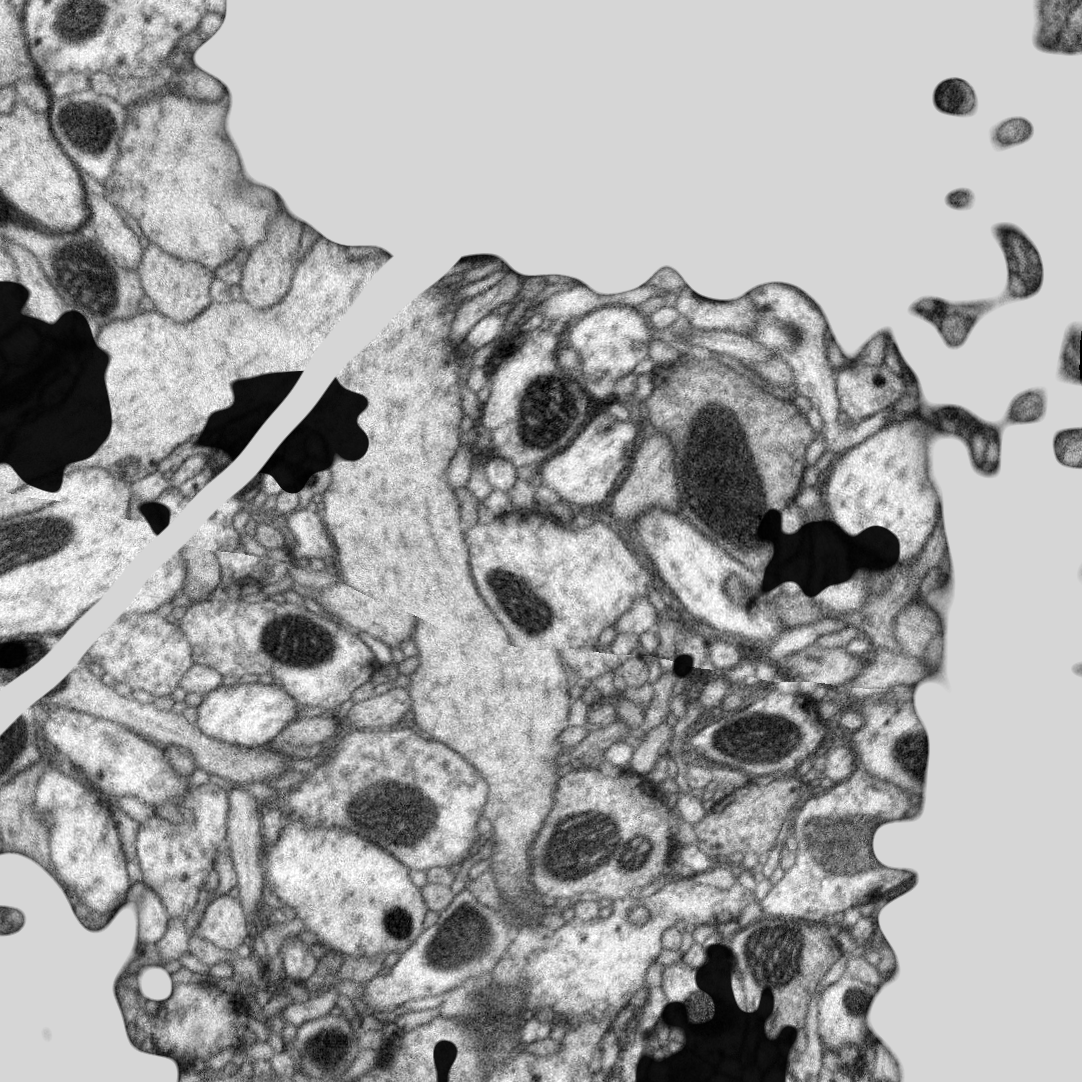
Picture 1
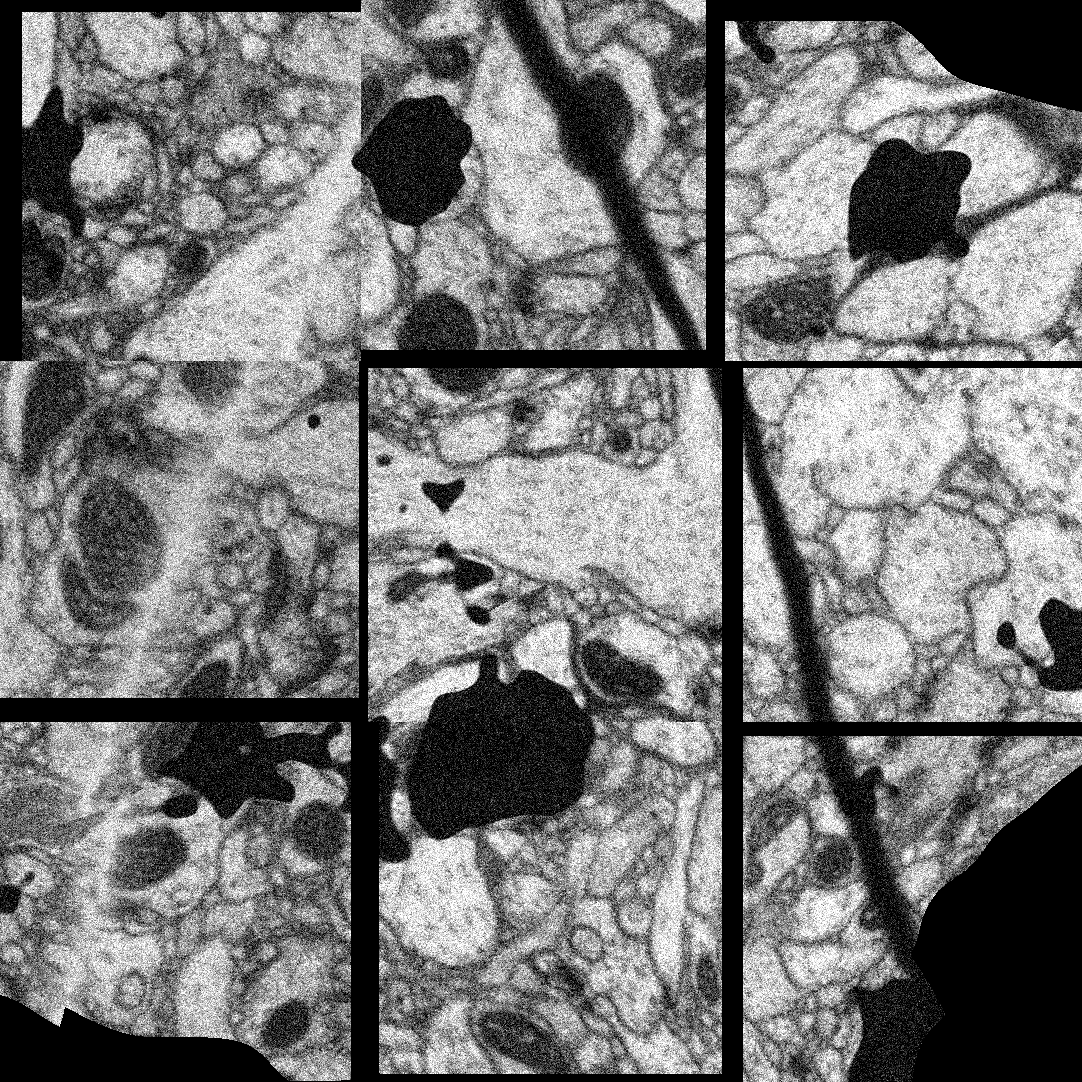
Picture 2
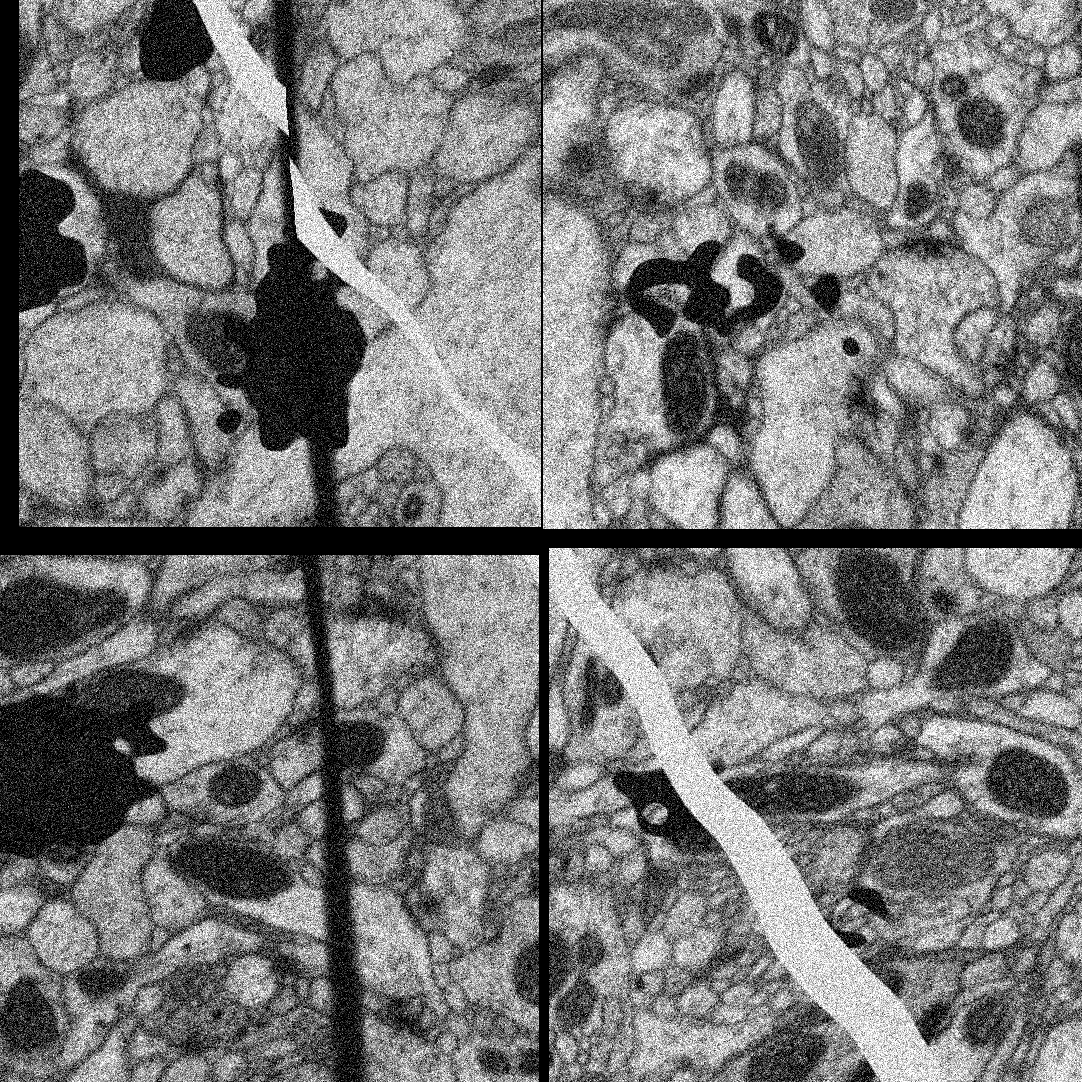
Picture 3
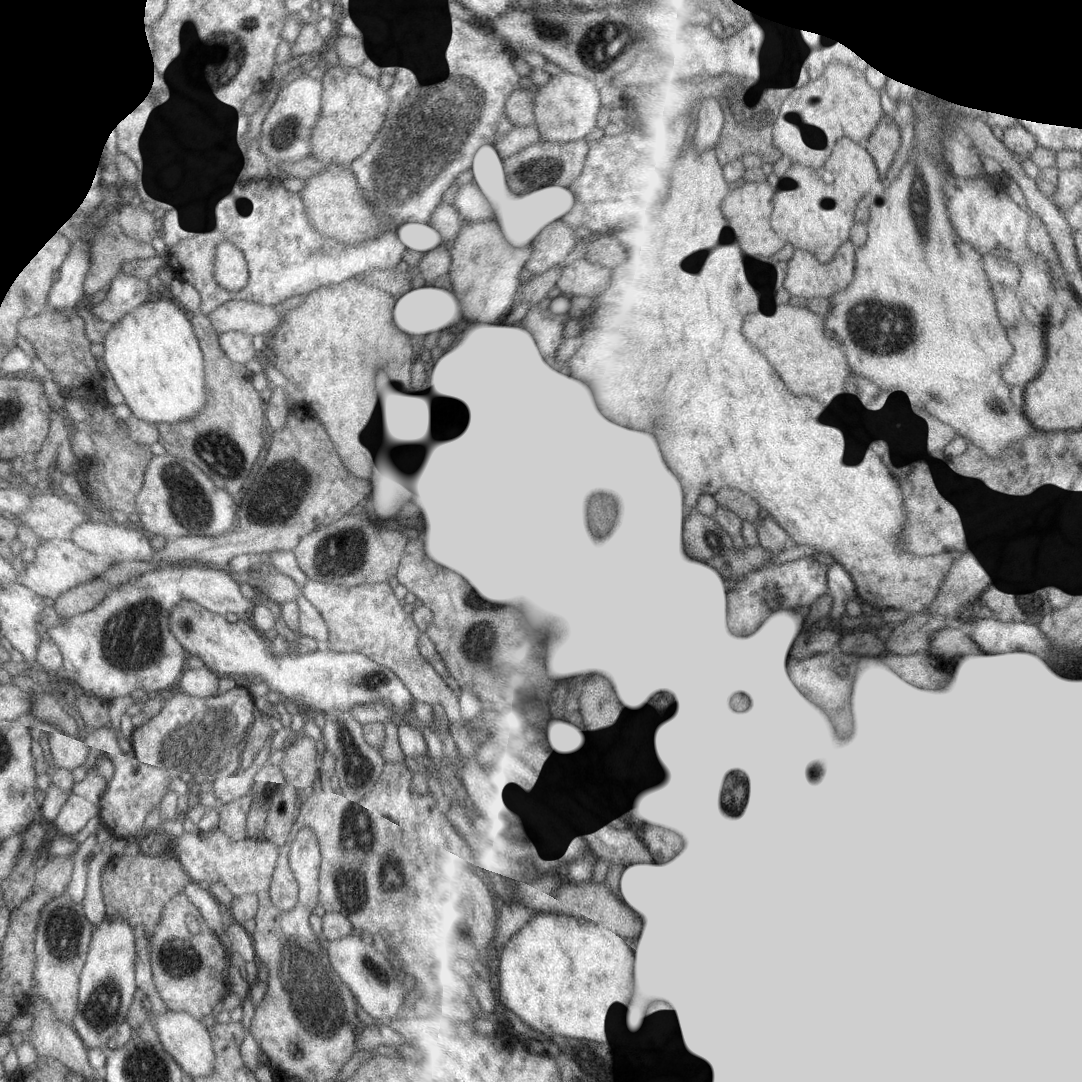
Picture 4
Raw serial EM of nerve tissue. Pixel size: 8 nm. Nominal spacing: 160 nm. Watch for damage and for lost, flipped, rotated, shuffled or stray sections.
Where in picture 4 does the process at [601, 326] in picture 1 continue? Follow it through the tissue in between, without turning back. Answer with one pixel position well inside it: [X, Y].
[489, 260]

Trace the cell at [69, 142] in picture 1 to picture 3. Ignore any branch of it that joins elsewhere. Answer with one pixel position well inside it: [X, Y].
[245, 189]

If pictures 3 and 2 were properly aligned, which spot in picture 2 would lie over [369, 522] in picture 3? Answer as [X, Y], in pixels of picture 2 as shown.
[634, 404]

